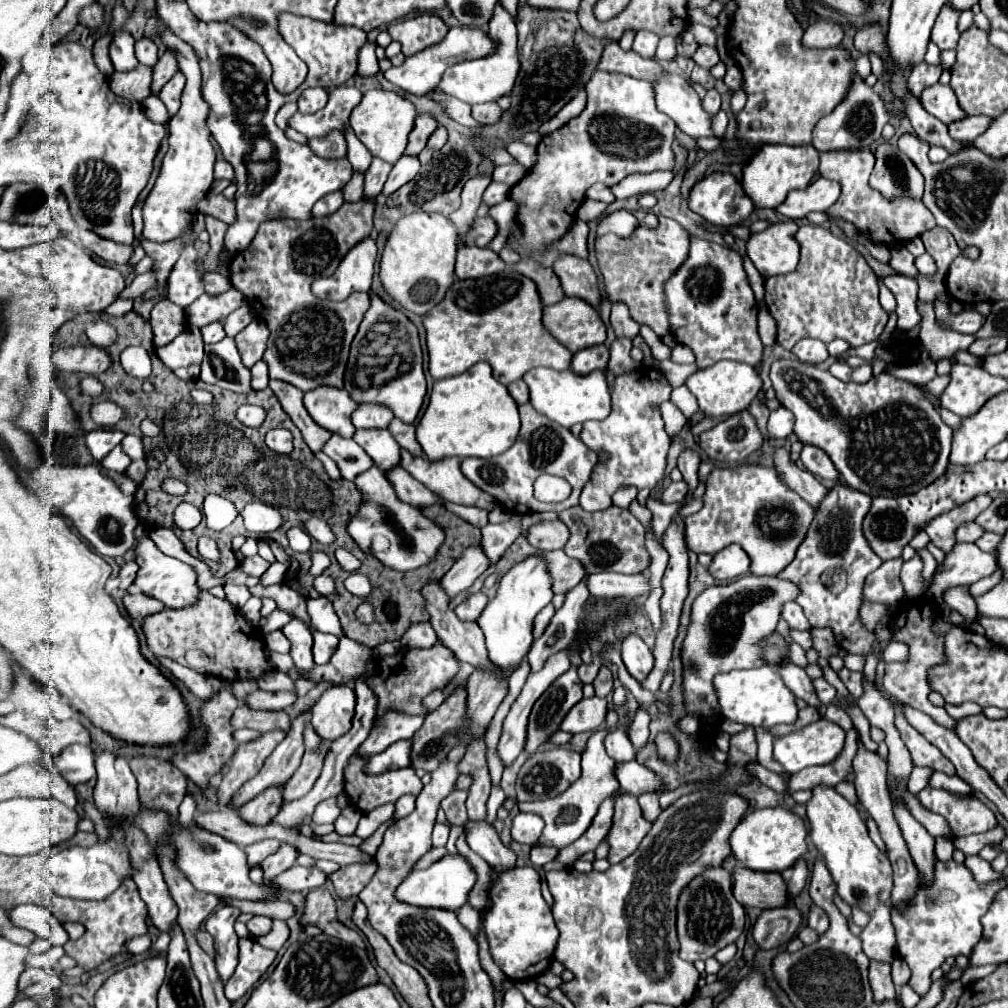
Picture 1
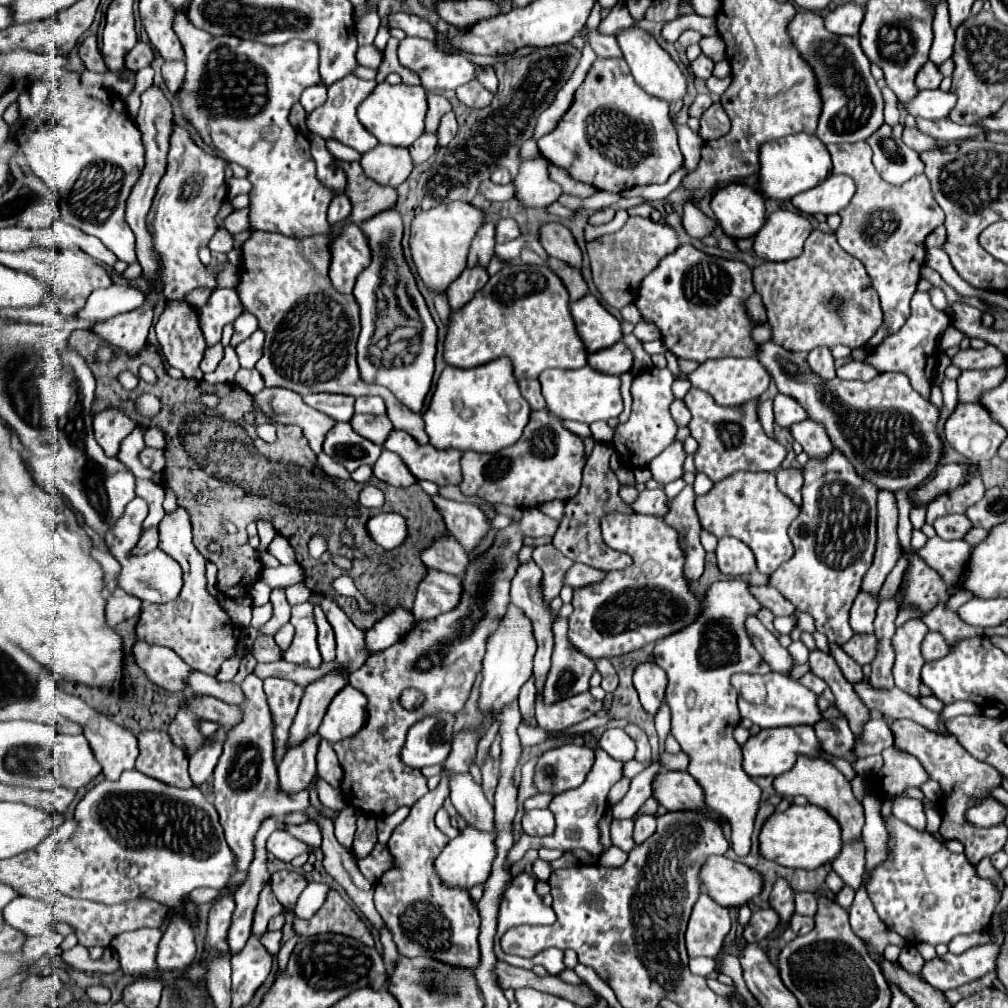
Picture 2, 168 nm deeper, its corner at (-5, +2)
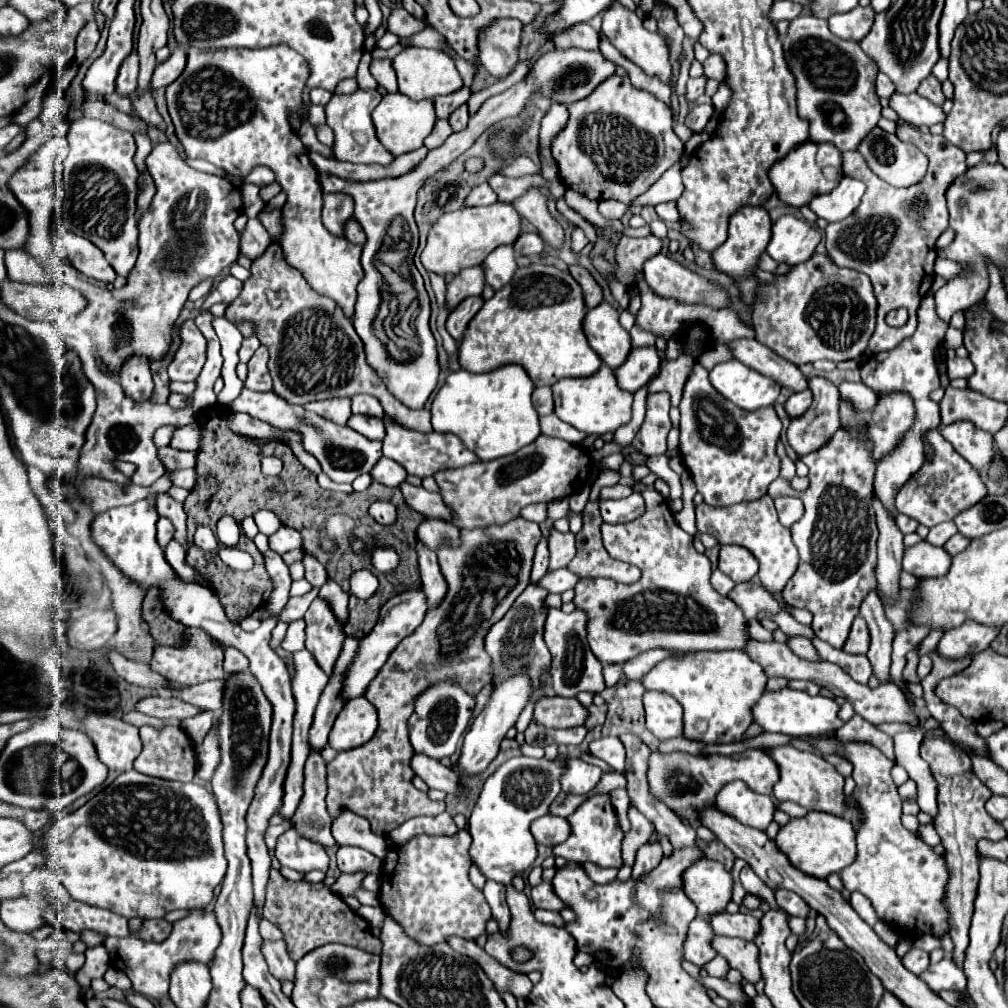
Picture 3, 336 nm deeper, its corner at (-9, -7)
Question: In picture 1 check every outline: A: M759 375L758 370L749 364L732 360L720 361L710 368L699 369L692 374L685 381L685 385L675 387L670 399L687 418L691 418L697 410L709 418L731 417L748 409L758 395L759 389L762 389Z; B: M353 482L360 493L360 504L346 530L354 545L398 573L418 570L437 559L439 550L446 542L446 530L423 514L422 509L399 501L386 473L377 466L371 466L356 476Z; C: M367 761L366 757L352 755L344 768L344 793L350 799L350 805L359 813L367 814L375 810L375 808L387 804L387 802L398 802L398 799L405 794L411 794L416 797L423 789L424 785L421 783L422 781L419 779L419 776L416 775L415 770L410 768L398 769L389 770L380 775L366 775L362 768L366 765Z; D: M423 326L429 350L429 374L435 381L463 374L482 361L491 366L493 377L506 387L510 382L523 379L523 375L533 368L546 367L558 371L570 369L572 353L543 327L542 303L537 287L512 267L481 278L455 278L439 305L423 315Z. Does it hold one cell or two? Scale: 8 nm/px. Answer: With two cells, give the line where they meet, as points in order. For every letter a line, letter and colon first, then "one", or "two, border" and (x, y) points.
A: two, border (685, 384), (695, 399), (698, 409)
B: one
C: one
D: one

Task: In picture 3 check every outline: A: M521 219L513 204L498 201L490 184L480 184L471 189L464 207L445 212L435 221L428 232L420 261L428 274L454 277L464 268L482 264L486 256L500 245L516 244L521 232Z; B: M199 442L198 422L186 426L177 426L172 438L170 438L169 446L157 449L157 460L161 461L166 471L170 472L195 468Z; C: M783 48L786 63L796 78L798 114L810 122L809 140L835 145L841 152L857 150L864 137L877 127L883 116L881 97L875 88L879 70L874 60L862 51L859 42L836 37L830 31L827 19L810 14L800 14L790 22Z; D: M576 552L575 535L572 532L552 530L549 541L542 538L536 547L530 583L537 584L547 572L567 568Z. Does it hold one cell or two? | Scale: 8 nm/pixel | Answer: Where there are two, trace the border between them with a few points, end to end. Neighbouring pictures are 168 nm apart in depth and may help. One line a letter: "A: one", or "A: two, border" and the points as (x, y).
A: two, border (497, 201), (487, 205), (465, 206)
B: two, border (169, 446), (171, 445), (179, 450), (196, 452)
C: one
D: two, border (547, 541), (547, 568), (549, 571)

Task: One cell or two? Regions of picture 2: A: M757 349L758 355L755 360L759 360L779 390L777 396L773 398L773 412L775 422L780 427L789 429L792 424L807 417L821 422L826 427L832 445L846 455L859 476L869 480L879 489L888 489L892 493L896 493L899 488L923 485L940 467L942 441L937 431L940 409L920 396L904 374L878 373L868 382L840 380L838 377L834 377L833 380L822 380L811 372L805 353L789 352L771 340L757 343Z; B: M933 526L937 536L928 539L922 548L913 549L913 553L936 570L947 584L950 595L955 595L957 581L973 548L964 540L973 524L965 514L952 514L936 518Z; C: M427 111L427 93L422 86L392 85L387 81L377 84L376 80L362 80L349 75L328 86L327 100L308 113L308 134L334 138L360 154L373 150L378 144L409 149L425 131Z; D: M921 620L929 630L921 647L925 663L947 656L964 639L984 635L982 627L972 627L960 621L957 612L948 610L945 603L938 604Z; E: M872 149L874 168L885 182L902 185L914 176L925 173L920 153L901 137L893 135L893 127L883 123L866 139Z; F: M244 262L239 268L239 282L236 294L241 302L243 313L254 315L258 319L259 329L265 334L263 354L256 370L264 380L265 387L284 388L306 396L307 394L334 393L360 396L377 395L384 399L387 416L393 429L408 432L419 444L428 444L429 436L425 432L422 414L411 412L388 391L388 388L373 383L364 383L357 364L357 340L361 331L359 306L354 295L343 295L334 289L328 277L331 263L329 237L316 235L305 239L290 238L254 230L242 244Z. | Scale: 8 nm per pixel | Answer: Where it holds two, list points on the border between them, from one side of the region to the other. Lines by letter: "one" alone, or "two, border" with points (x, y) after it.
A: two, border (779, 393), (790, 395), (808, 416)
B: two, border (937, 535), (947, 540), (963, 539)
C: two, border (377, 84), (356, 108), (356, 114), (359, 121), (379, 143)
D: two, border (929, 631), (936, 631), (945, 641), (946, 647), (949, 650)
E: one
F: one

